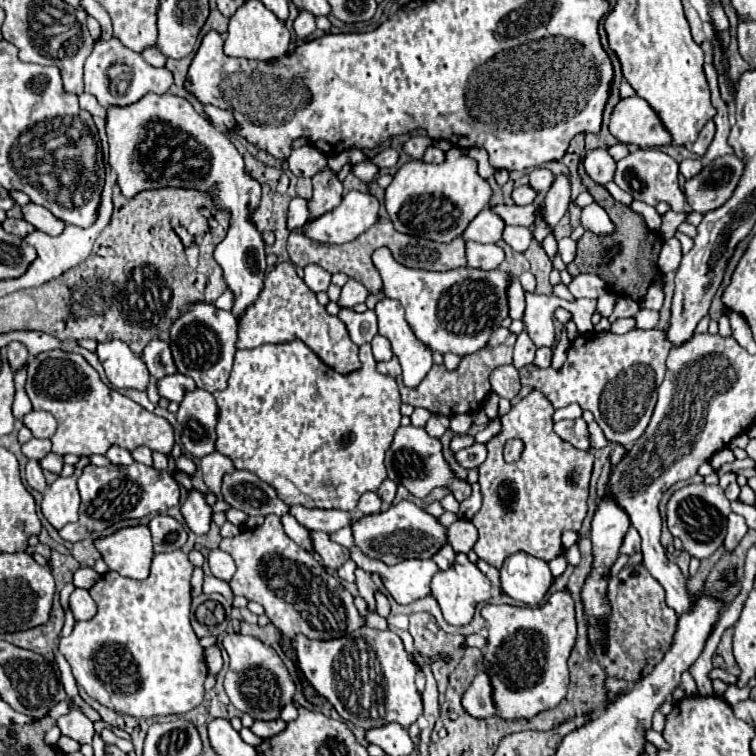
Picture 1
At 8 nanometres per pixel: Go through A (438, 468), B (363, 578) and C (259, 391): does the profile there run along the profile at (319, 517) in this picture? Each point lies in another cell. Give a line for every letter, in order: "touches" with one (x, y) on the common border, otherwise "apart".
A: apart
B: apart
C: touches (323, 508)

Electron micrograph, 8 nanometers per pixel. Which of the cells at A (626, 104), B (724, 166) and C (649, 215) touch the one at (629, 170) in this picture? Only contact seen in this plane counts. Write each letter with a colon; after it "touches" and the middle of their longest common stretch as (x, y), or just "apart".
A: touches (646, 148)
B: touches (685, 200)
C: touches (644, 202)

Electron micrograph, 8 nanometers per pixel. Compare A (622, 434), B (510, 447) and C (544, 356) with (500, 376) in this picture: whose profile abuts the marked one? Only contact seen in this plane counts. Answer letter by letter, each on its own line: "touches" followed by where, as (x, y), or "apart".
A: touches (519, 376)
B: apart
C: apart

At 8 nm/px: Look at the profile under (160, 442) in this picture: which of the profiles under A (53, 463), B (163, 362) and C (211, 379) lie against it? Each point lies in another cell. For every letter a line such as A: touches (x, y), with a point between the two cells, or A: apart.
A: touches (57, 453)
B: apart
C: apart

